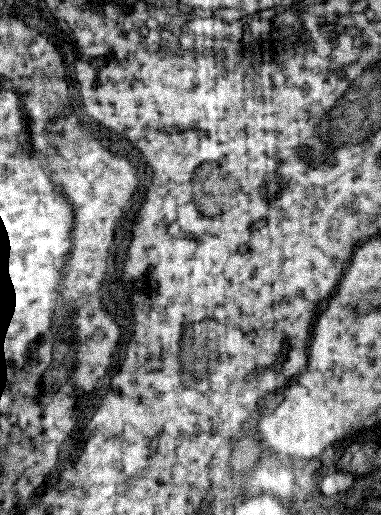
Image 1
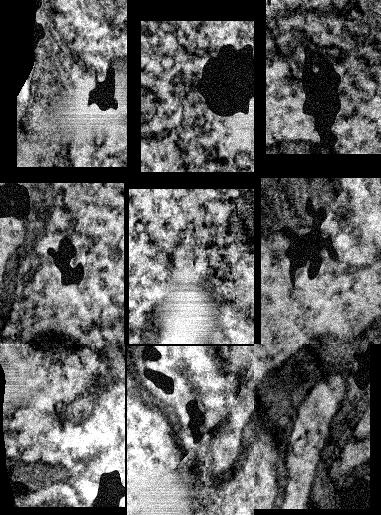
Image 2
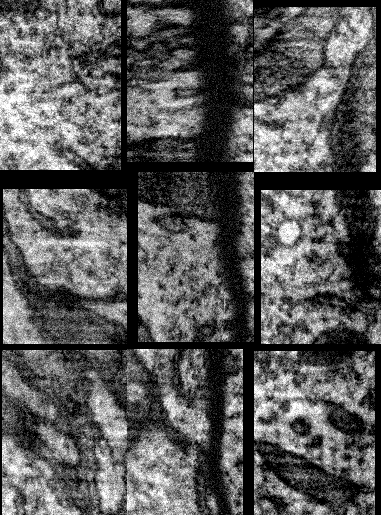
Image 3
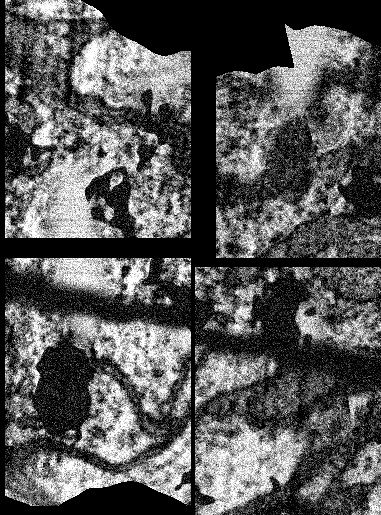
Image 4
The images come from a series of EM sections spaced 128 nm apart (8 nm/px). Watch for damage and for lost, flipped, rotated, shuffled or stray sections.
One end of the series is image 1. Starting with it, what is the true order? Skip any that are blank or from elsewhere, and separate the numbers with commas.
1, 4, 3, 2

